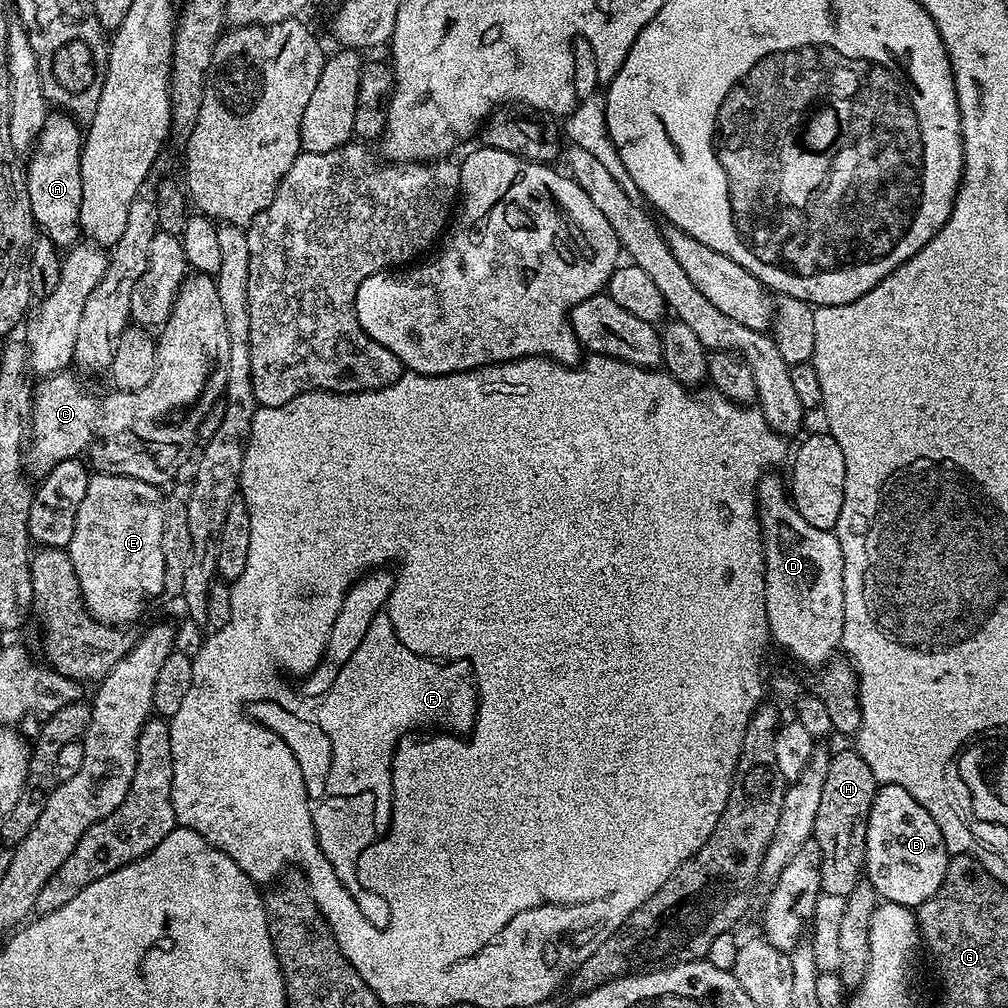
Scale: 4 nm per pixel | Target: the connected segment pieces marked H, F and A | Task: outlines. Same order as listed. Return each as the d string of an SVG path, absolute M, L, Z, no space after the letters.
M848 746L828 761L826 782L822 782L822 798L818 818L814 818L811 839L820 851L820 890L823 894L846 897L865 875L864 847L870 818L870 806L876 797L878 781L855 747Z
M387 611L379 612L366 630L366 638L358 650L350 654L350 662L336 675L340 684L356 684L364 696L364 716L384 718L382 726L388 734L388 750L396 750L403 736L417 728L443 730L445 733L466 732L475 706L475 678L466 660L441 662L419 656L415 647L400 640L394 632Z
M56 110L46 118L35 151L27 157L26 175L30 210L36 219L37 229L60 250L67 250L81 239L82 170L80 149L84 146L82 128L71 116Z

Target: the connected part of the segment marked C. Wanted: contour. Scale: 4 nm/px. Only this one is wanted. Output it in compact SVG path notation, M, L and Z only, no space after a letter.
M65 370L45 376L35 385L30 425L30 472L33 477L48 476L58 462L75 460L87 453L96 427L98 400L80 385L79 378L75 371Z

